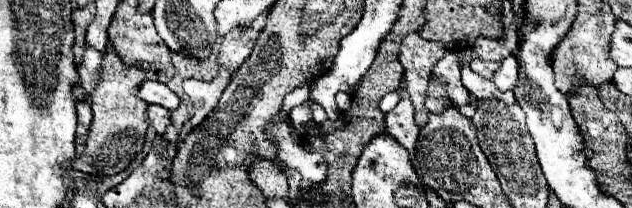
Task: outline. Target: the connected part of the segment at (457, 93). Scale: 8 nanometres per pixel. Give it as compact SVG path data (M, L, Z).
M447 50L446 56L432 68L432 80L426 92L426 108L440 110L446 106L446 102L452 100L456 106L462 106L472 100L472 92L460 80L460 64L456 52Z

